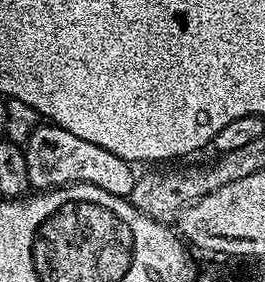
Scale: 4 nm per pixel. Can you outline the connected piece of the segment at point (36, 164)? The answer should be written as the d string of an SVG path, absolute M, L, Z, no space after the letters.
M39 122L38 128L28 137L24 150L28 161L28 181L35 192L87 183L107 193L128 197L134 188L136 171L127 159L108 153L108 149L100 149L100 145L92 145L92 141L84 141L76 137L76 133L68 133L68 129L60 129L55 123Z

